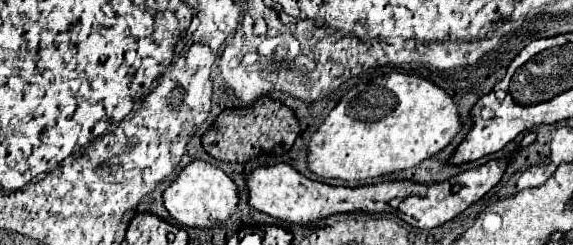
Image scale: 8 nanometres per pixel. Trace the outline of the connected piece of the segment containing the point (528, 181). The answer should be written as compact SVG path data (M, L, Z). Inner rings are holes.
M549 163L549 165L533 165L533 167L529 167L529 169L519 177L517 191L543 185L543 183L555 173L555 169L557 169L557 167L555 167L553 163Z

